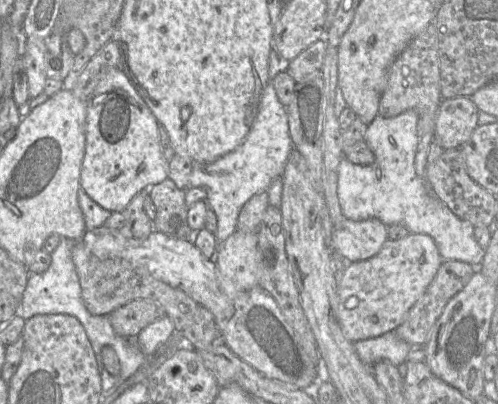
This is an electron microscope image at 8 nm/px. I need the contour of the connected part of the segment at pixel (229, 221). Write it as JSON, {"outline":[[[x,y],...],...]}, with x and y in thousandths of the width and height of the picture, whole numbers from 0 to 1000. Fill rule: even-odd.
{"outline":[[[546,94],[538,166],[540,205],[490,349],[430,401],[388,401],[380,463],[414,468],[414,500],[436,540],[436,572],[430,584],[438,604],[448,601],[476,569],[478,535],[490,505],[512,480],[536,475],[544,450],[556,438],[566,438],[580,381],[590,366],[574,265],[562,255],[546,205],[550,191],[564,178],[564,144],[568,141],[558,131]]]}

